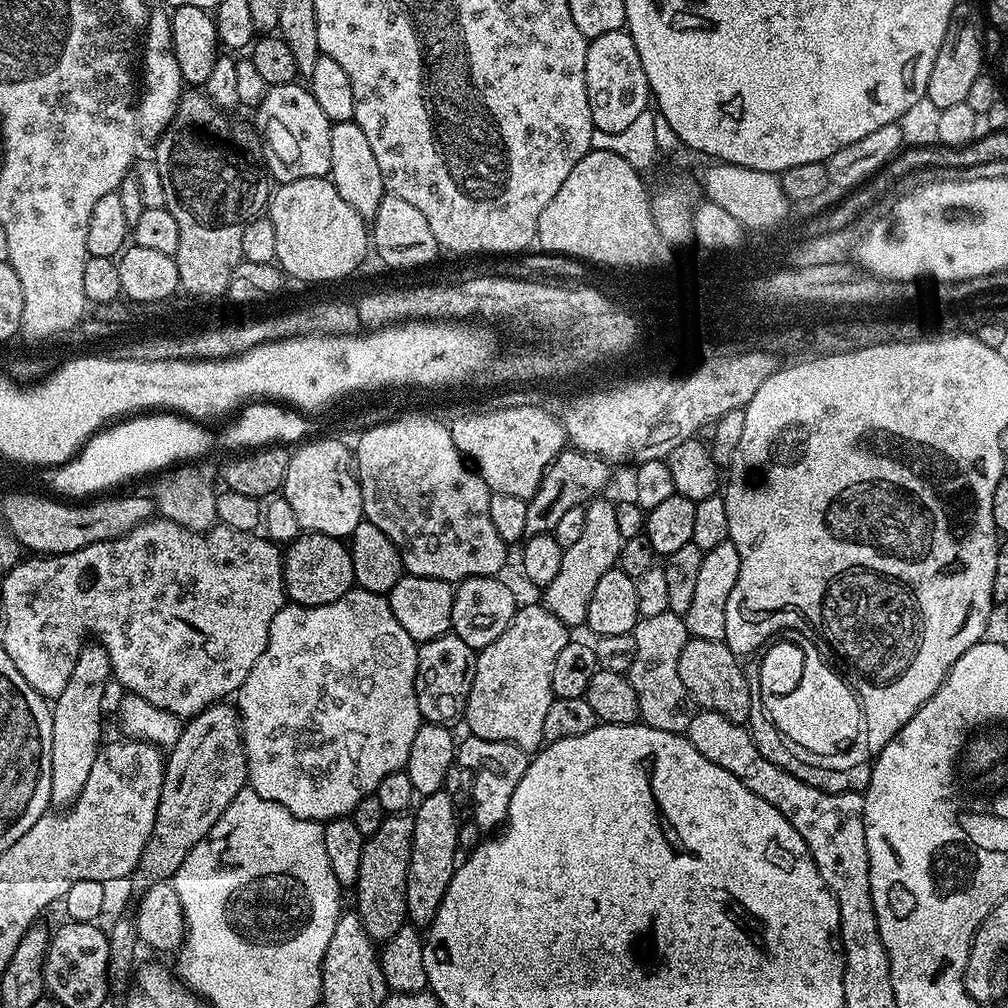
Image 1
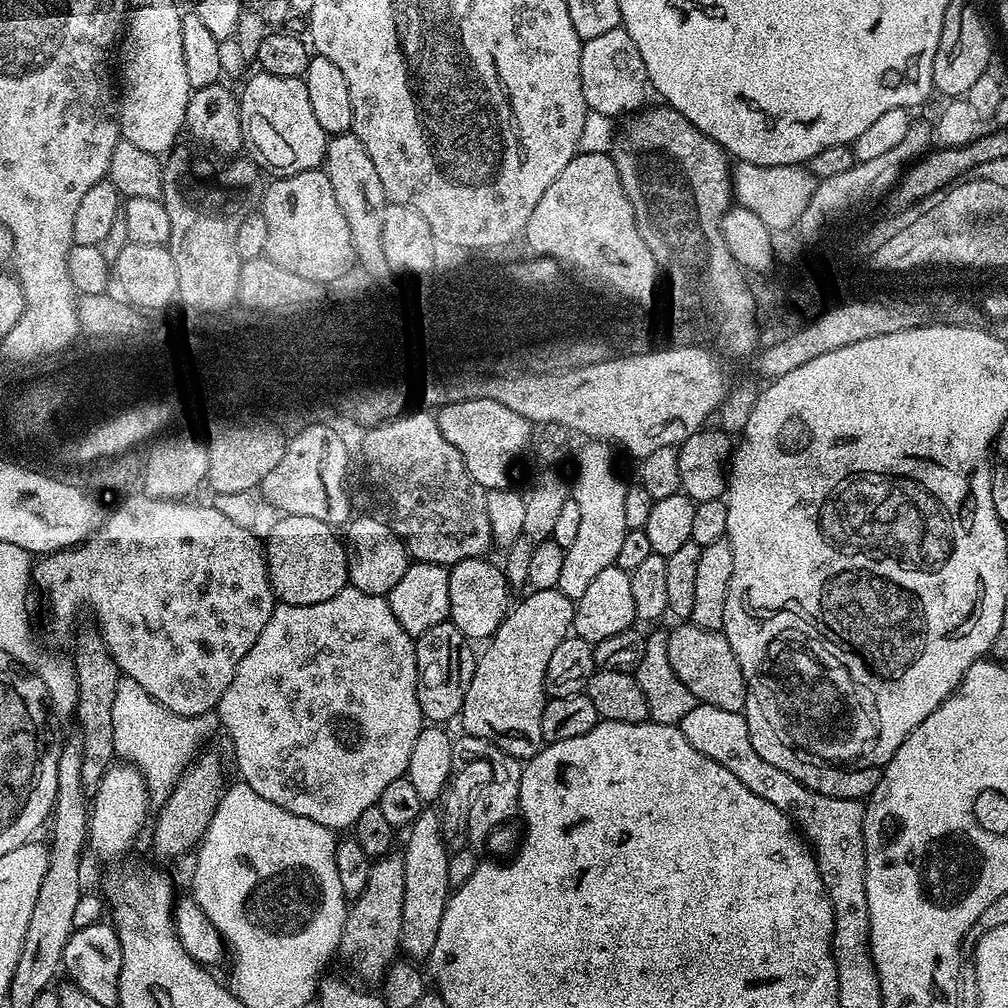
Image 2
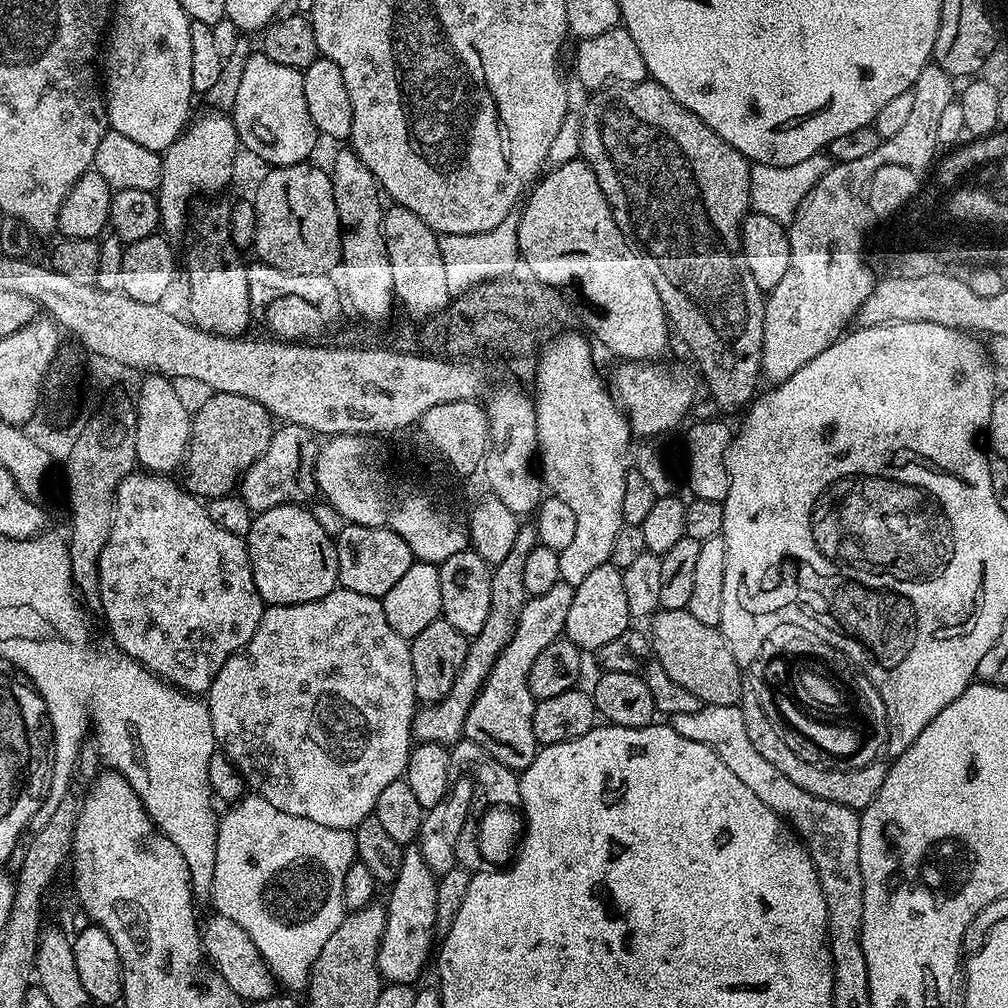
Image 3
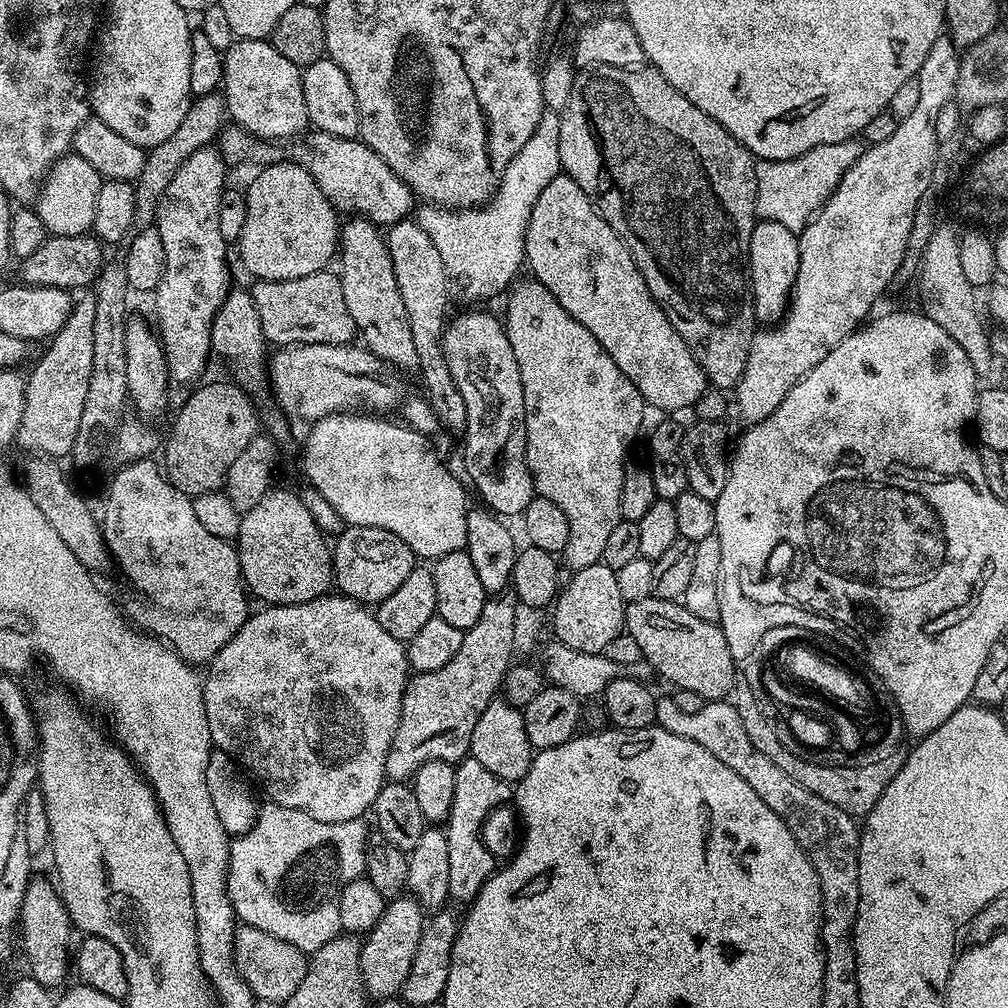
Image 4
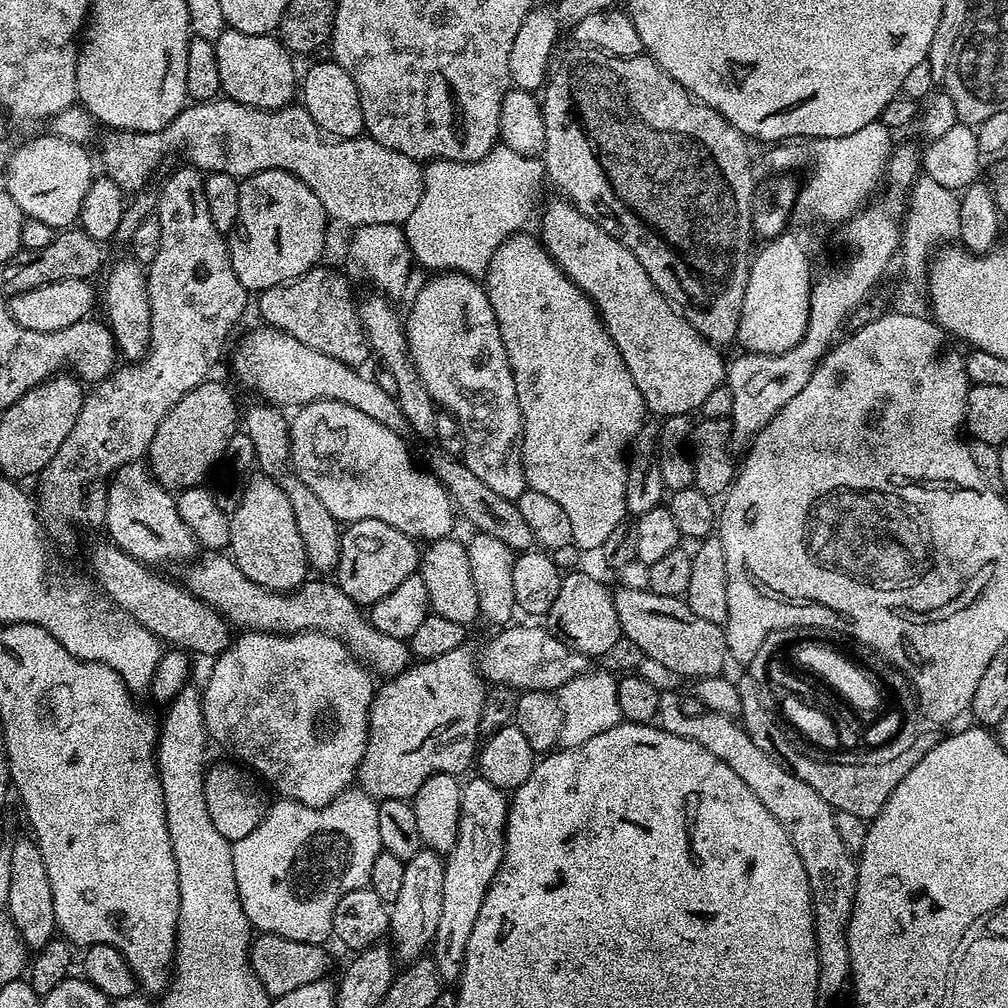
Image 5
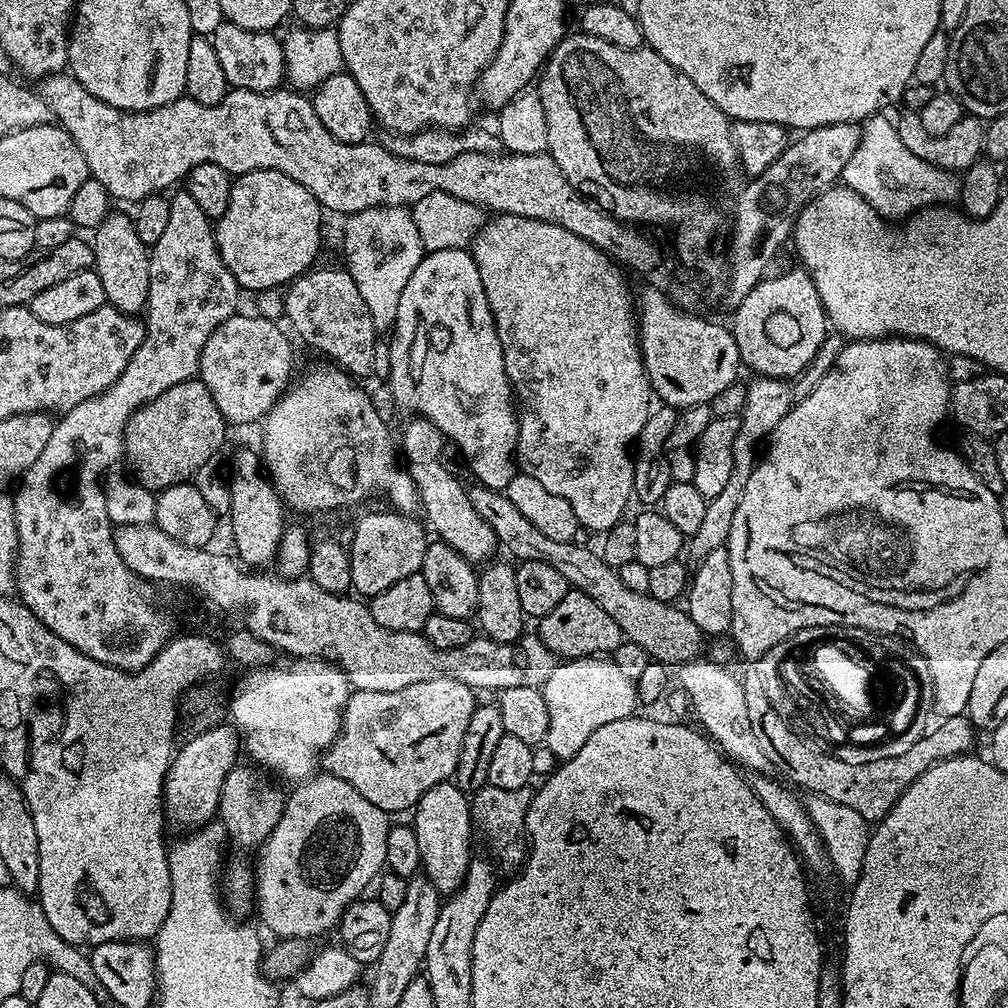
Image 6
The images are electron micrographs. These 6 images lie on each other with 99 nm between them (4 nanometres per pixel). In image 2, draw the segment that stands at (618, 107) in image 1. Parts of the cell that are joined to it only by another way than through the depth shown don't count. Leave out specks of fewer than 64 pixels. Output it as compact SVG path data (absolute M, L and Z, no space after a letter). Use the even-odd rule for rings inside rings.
M622 26L601 34L598 38L583 41L580 73L582 94L588 103L589 112L597 111L598 114L617 118L623 112L635 113L643 109L646 104L644 99L650 96L646 62L642 62L642 54L638 54L634 38L630 38Z

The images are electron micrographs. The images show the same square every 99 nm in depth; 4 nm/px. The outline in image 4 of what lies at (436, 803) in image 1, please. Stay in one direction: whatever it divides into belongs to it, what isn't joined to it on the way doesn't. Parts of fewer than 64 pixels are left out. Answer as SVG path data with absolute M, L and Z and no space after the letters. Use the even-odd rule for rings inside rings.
M401 894L387 901L378 926L374 926L363 937L360 946L360 973L364 991L373 1001L399 997L402 986L410 974L410 962L414 962L414 950L418 950L418 938L422 938L425 909L411 895Z

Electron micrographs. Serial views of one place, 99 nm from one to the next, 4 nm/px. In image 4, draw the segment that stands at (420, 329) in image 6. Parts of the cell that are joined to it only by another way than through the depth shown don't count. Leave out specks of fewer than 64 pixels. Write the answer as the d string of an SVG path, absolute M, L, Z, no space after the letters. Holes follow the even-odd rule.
M464 312L461 316L454 316L447 321L442 347L446 358L446 366L462 394L462 402L466 402L468 426L462 433L462 439L464 439L464 468L468 471L469 478L480 487L481 498L488 502L489 505L487 504L487 507L495 515L501 518L509 518L508 516L519 517L526 510L526 506L530 506L534 489L532 487L532 475L524 457L524 451L526 450L526 414L524 413L524 395L522 394L522 378L518 374L518 362L514 358L514 350L510 350L510 338L504 333L504 325L499 315L491 316L488 312Z

